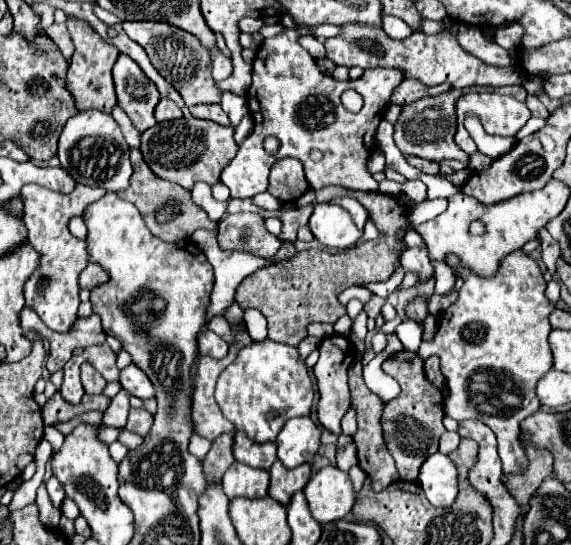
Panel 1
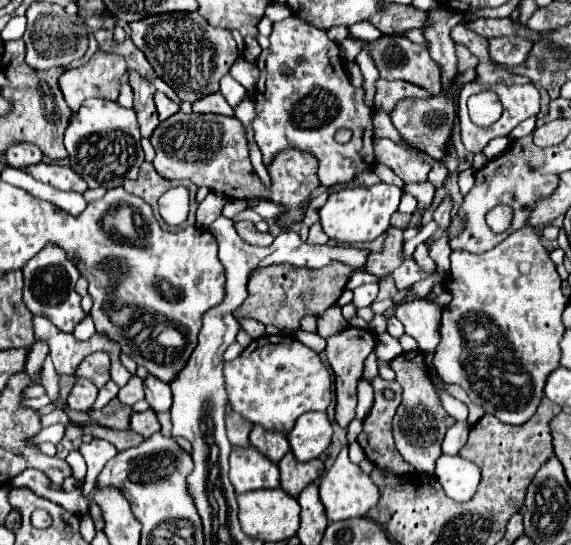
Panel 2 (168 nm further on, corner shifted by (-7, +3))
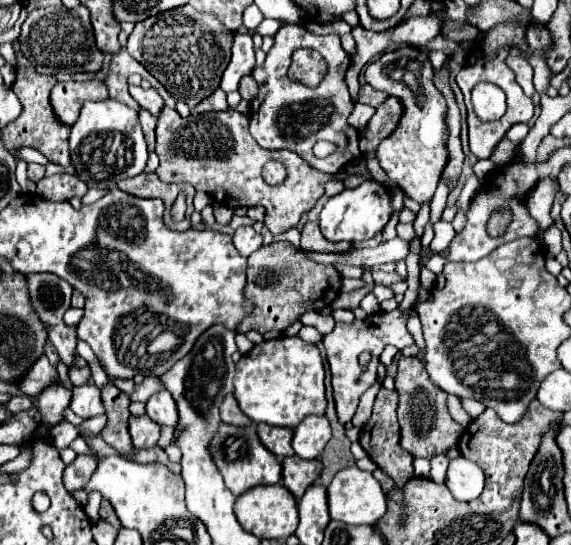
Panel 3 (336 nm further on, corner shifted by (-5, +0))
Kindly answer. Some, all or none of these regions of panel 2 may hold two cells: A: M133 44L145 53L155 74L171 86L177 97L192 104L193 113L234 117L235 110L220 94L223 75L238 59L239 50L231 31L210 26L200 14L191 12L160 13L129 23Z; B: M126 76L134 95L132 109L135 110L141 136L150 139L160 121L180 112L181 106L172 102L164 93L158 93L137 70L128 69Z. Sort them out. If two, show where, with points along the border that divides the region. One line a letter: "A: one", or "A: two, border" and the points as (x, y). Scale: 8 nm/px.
A: two, border (219, 92), (204, 95), (192, 104)
B: two, border (157, 92), (153, 98), (160, 120)

